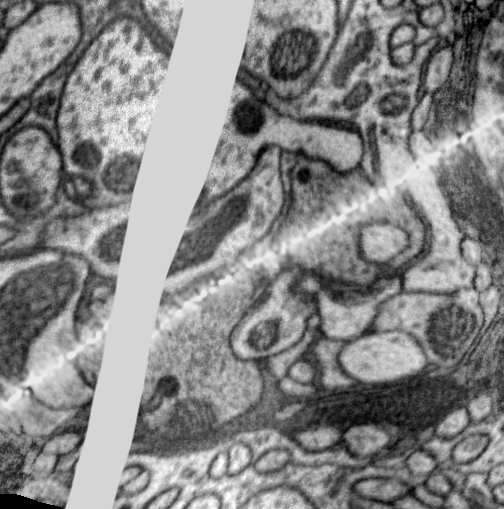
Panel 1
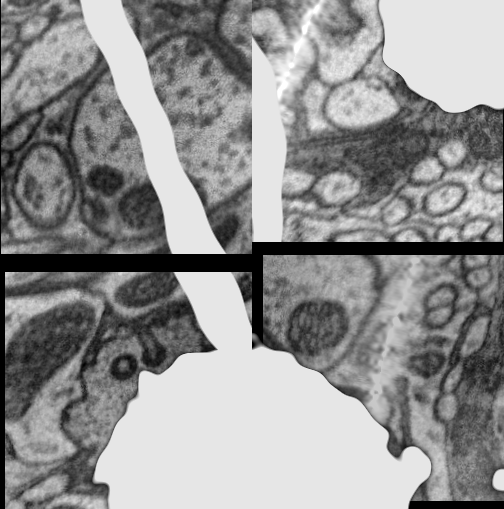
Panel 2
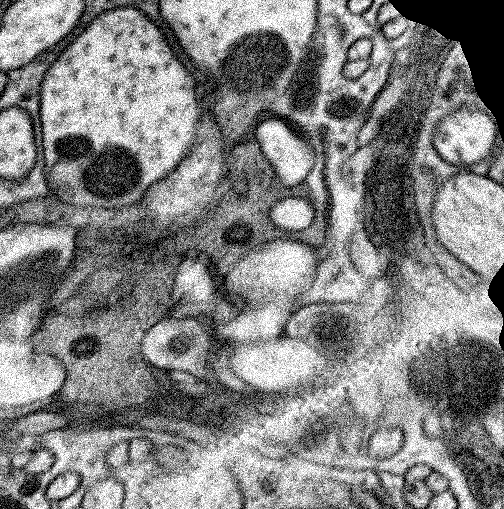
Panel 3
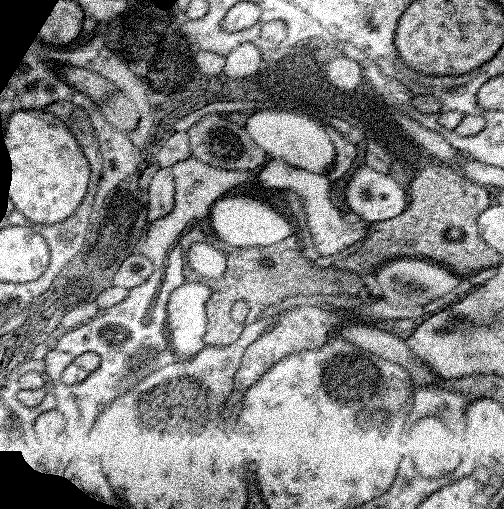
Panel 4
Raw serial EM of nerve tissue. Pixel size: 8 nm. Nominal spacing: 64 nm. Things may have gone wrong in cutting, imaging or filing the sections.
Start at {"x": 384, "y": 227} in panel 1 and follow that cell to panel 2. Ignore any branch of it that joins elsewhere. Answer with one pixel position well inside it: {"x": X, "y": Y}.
{"x": 341, "y": 57}

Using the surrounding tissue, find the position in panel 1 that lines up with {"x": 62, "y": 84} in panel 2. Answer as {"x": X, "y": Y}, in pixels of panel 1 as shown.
{"x": 52, "y": 65}

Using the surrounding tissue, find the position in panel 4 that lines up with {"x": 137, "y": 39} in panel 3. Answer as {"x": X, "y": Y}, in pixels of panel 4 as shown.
{"x": 282, "y": 482}

